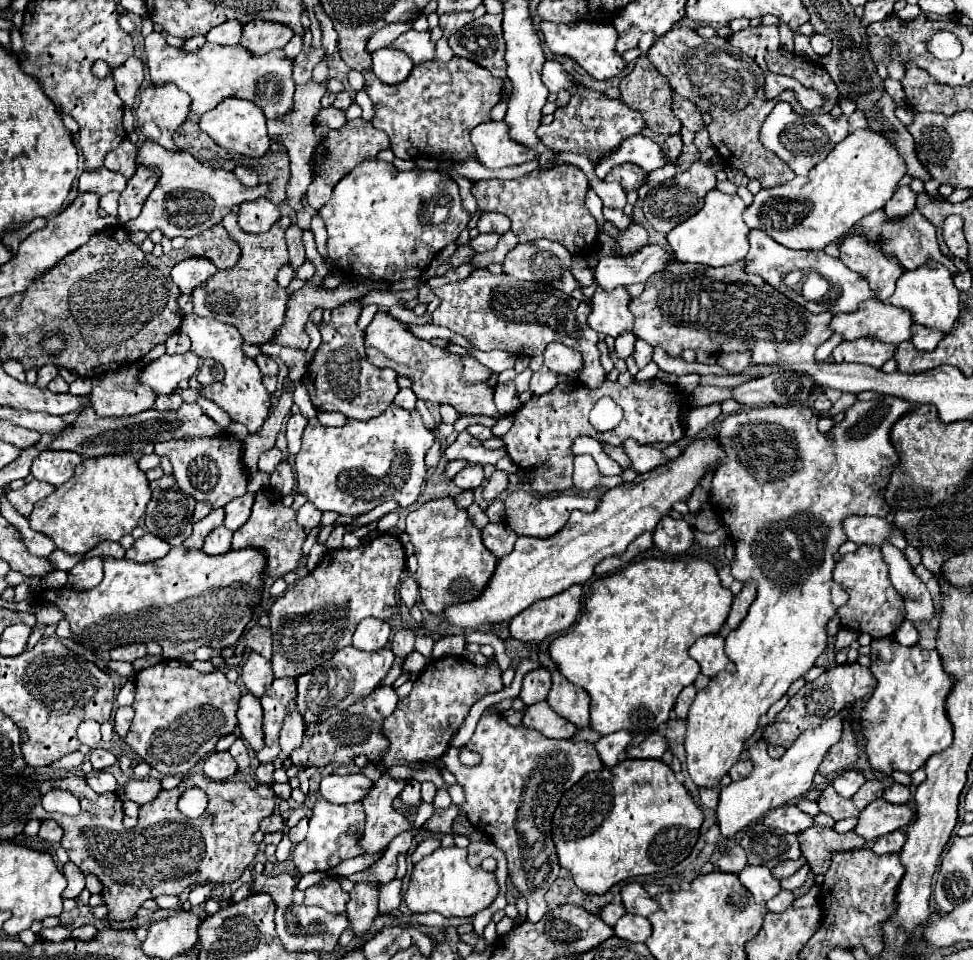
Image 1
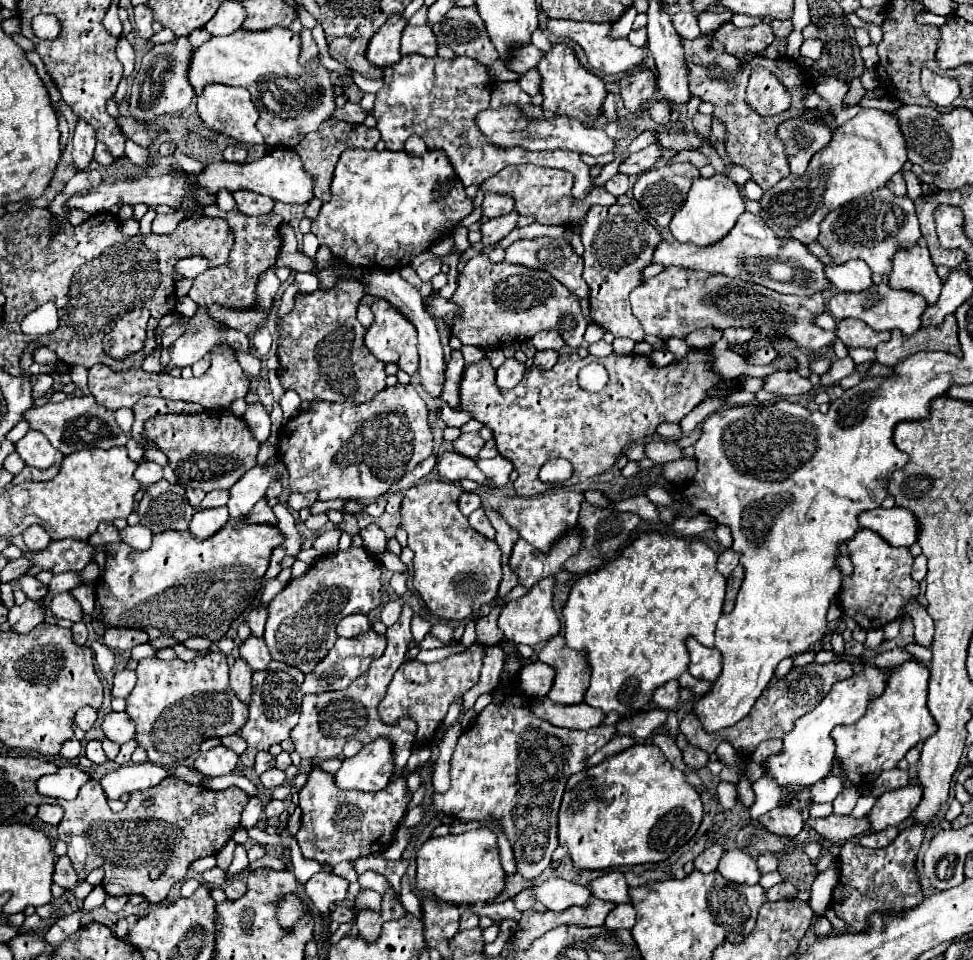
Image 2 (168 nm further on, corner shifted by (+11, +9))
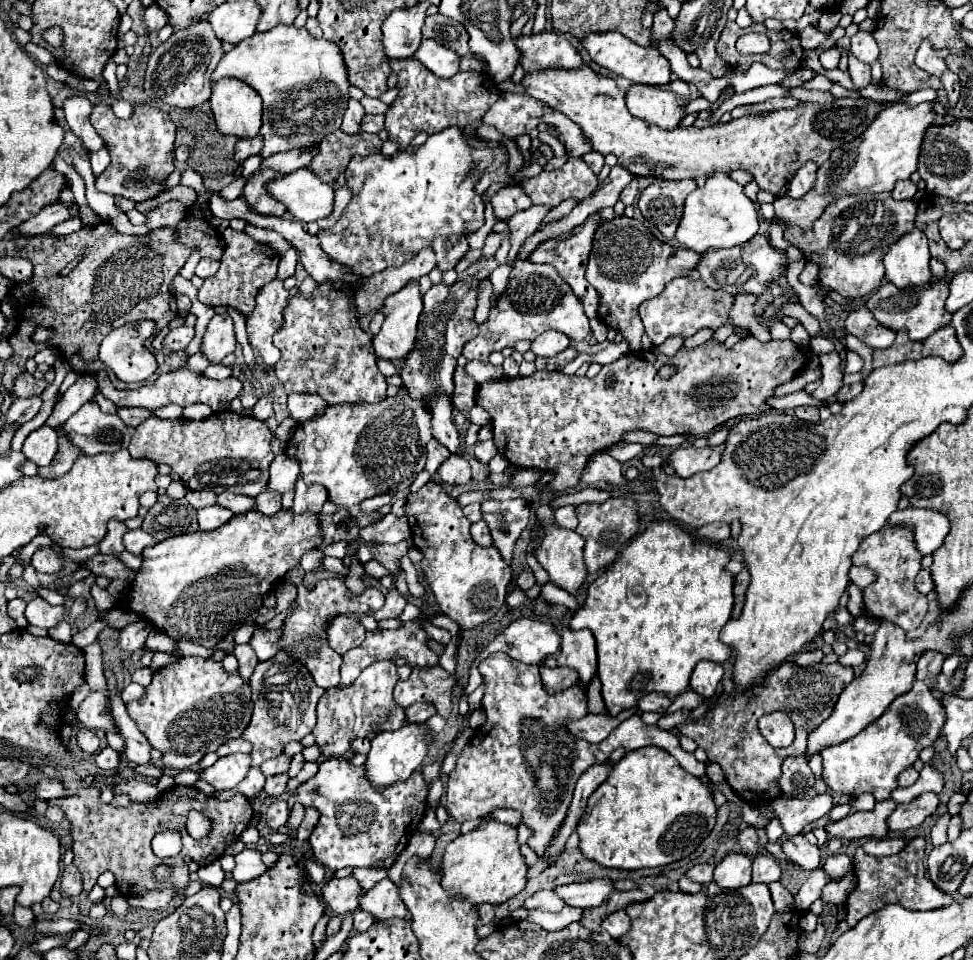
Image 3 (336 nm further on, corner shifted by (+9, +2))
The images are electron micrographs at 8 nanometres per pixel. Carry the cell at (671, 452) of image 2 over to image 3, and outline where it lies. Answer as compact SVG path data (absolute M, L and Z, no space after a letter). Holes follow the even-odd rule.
M716 445L716 447L678 447L670 455L670 465L676 469L680 477L692 477L698 471L708 471L714 465L718 465L718 459L722 459L722 449L726 445Z

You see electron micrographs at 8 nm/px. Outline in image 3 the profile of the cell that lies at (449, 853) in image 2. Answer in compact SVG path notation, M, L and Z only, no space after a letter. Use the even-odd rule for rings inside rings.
M488 821L474 831L458 835L444 853L442 859L442 887L458 897L470 899L470 903L500 905L518 895L526 885L528 865L520 855L518 827Z

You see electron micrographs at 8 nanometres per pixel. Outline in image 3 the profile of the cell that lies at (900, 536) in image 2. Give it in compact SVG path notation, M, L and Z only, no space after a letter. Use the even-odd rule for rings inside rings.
M906 507L902 511L898 509L890 515L888 523L890 525L904 525L904 523L914 525L916 547L922 555L932 555L944 543L950 531L948 517L934 509L916 509L916 507Z

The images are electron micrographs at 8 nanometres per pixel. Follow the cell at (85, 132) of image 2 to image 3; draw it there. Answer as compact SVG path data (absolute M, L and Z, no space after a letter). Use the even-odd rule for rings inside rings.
M74 95L74 97L64 99L66 123L70 125L72 133L82 139L84 147L92 153L96 149L102 149L104 141L102 141L102 137L96 133L96 129L90 123L90 111L92 111L92 103L86 97Z

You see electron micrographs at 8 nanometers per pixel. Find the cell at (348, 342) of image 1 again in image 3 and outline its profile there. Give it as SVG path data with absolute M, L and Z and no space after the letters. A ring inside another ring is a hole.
M318 285L312 293L296 293L290 299L284 325L274 335L274 345L282 351L274 373L286 393L318 393L328 405L386 399L386 381L376 367L372 339L354 319L352 293L346 285Z

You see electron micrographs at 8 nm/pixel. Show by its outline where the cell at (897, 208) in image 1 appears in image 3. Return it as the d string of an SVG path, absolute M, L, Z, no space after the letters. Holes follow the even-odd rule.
M906 179L906 181L898 181L896 183L896 187L894 187L894 191L892 191L892 197L896 199L896 201L902 201L902 199L912 199L914 195L916 195L916 185L910 181L910 179Z

